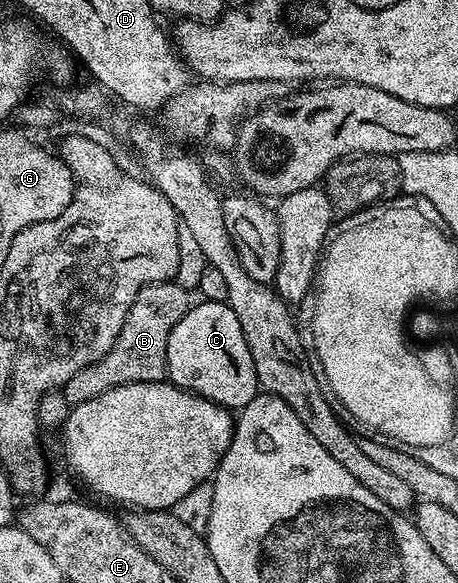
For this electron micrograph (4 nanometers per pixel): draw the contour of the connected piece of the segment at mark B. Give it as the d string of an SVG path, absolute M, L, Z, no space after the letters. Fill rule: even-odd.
M174 280L153 282L139 292L124 320L124 328L120 328L116 344L112 344L110 351L99 362L93 362L88 368L80 368L80 372L66 382L64 393L71 404L92 400L125 382L167 381L168 336L172 336L172 328L176 328L192 305L189 292L178 284Z

